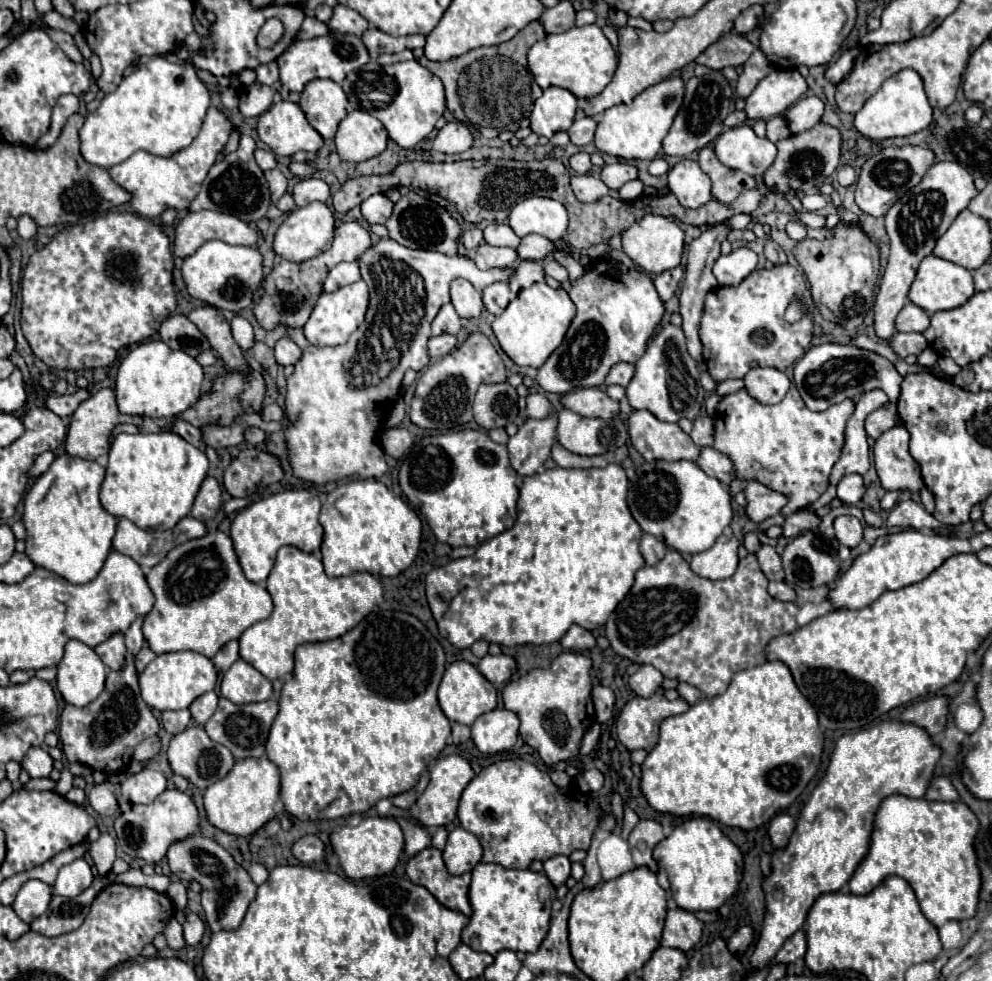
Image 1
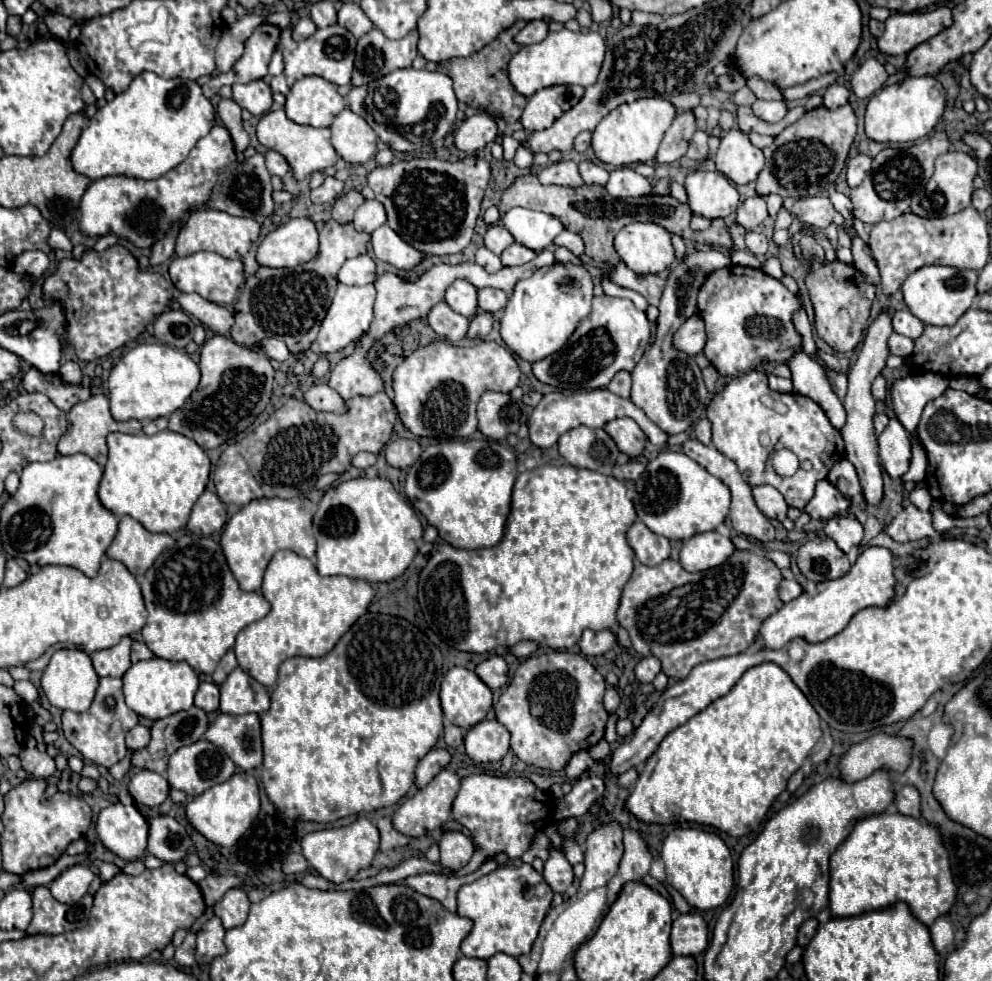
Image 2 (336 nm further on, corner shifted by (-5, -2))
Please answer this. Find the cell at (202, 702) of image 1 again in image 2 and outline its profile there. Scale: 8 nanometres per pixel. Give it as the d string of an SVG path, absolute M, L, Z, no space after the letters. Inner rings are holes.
M200 683L196 697L194 697L194 705L210 713L218 709L218 697L220 697L220 691L216 683Z

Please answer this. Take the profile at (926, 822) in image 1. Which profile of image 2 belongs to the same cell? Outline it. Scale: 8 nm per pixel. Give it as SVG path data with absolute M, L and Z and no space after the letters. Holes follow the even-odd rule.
M880 813L866 817L840 843L830 859L830 913L834 917L852 917L896 901L908 903L912 915L930 927L938 915L946 913L956 899L948 851L934 825L920 823L902 813Z

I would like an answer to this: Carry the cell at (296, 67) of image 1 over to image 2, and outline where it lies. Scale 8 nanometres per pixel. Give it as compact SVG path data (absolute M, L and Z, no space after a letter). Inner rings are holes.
M340 25L316 29L314 35L310 35L308 39L302 39L302 41L294 41L290 37L290 31L282 29L278 49L284 55L286 83L294 85L294 81L298 81L300 77L318 75L334 85L348 85L350 77L352 77L352 67L354 67L354 47L356 47L356 37L348 29L342 29Z

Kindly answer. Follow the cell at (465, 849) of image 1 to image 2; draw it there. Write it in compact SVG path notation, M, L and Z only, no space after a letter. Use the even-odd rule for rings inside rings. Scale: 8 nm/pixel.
M460 831L444 833L438 845L440 845L440 863L454 871L464 867L474 853L472 841Z

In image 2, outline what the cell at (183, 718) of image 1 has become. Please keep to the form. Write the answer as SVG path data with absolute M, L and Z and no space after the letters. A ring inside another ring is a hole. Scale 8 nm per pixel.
M194 705L188 711L178 711L170 717L158 719L150 727L150 743L134 753L132 765L164 773L168 757L180 747L192 745L202 739L206 729L208 713Z

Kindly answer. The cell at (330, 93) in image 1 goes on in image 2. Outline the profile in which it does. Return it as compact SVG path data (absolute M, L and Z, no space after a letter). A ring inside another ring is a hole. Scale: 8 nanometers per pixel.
M320 77L298 79L286 95L284 111L288 119L310 127L330 127L334 117L346 107L334 83Z

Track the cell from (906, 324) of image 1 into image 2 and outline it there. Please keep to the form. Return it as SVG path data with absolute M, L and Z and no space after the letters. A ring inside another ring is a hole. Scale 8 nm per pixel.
M908 309L896 311L892 315L892 325L894 325L896 333L906 335L910 339L918 339L922 335L922 331L924 331L924 323L920 319L916 319Z

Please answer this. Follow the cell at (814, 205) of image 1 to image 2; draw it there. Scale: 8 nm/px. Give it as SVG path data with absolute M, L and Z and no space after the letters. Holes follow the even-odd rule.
M826 195L804 197L804 199L794 201L794 205L792 205L792 215L804 227L812 227L812 229L826 229L832 223L834 213L836 211Z

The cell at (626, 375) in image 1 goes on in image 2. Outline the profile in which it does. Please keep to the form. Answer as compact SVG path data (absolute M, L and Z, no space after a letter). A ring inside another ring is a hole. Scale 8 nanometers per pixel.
M618 371L612 379L612 383L608 385L608 391L616 393L620 397L630 397L630 385L632 385L630 373L628 371Z

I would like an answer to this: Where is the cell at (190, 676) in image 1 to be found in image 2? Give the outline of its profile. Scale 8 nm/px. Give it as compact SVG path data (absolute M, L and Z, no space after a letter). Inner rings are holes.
M152 657L148 661L134 663L122 677L126 705L146 719L164 719L176 711L184 711L192 707L194 693L198 689L198 675L184 661L166 661L160 657Z

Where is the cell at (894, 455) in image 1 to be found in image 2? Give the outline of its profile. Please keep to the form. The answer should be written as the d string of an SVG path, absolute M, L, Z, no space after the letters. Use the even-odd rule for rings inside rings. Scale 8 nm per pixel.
M894 417L888 427L878 435L880 463L890 477L902 477L910 465L910 437L902 423Z

